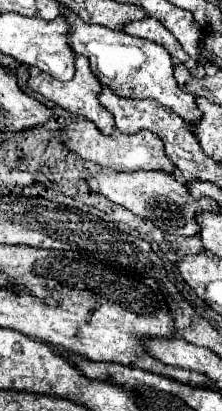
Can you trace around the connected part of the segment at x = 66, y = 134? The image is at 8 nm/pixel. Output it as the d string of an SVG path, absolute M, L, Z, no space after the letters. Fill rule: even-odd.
M74 117L72 123L68 123L60 131L60 135L64 137L64 145L68 145L82 159L94 161L106 169L110 167L114 171L124 171L124 173L130 173L130 171L164 171L168 175L174 175L174 171L176 171L176 167L172 165L172 161L164 153L164 145L162 145L160 137L156 137L154 133L134 133L134 135L118 133L118 137L106 137L90 121L86 121L82 117Z

